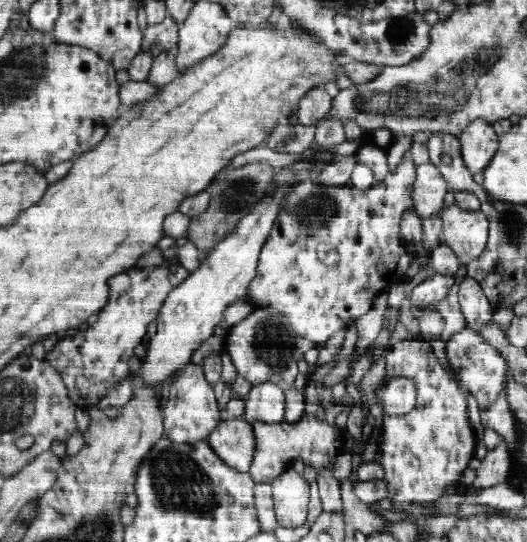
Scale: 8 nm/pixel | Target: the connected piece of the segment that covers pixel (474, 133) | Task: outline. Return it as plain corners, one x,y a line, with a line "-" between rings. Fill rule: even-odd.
484,120
468,124
458,140
462,164
472,176
484,172
498,151
499,137
492,125

